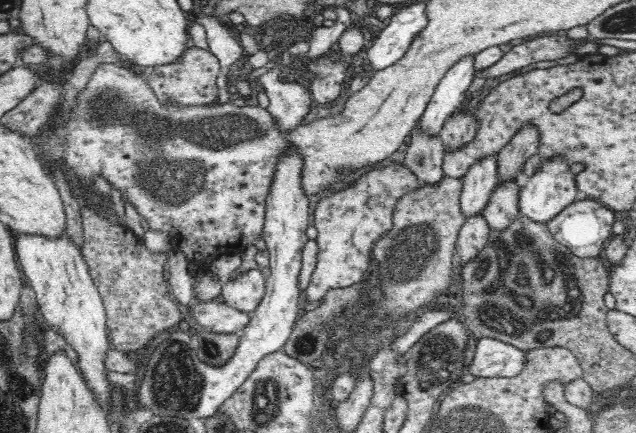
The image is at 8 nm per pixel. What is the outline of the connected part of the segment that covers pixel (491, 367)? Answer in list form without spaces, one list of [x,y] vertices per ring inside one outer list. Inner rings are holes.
[[[479,339],[470,373],[478,378],[511,378],[527,365],[527,352],[497,339]]]

